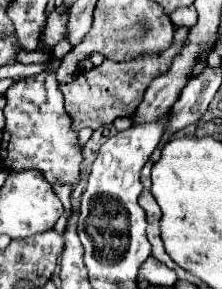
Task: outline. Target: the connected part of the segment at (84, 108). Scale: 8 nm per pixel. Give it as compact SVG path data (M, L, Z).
M176 28L174 32L174 42L168 50L160 52L160 54L140 54L134 60L126 60L126 62L112 62L112 60L104 60L100 66L92 68L90 72L80 72L70 84L60 84L60 90L64 94L66 100L66 112L72 118L72 130L78 132L82 128L92 128L98 130L100 126L112 124L114 118L118 116L132 116L138 108L138 104L144 98L146 88L150 86L150 82L168 72L174 56L178 52L182 52L182 48L186 46L186 38L188 38L188 28Z

